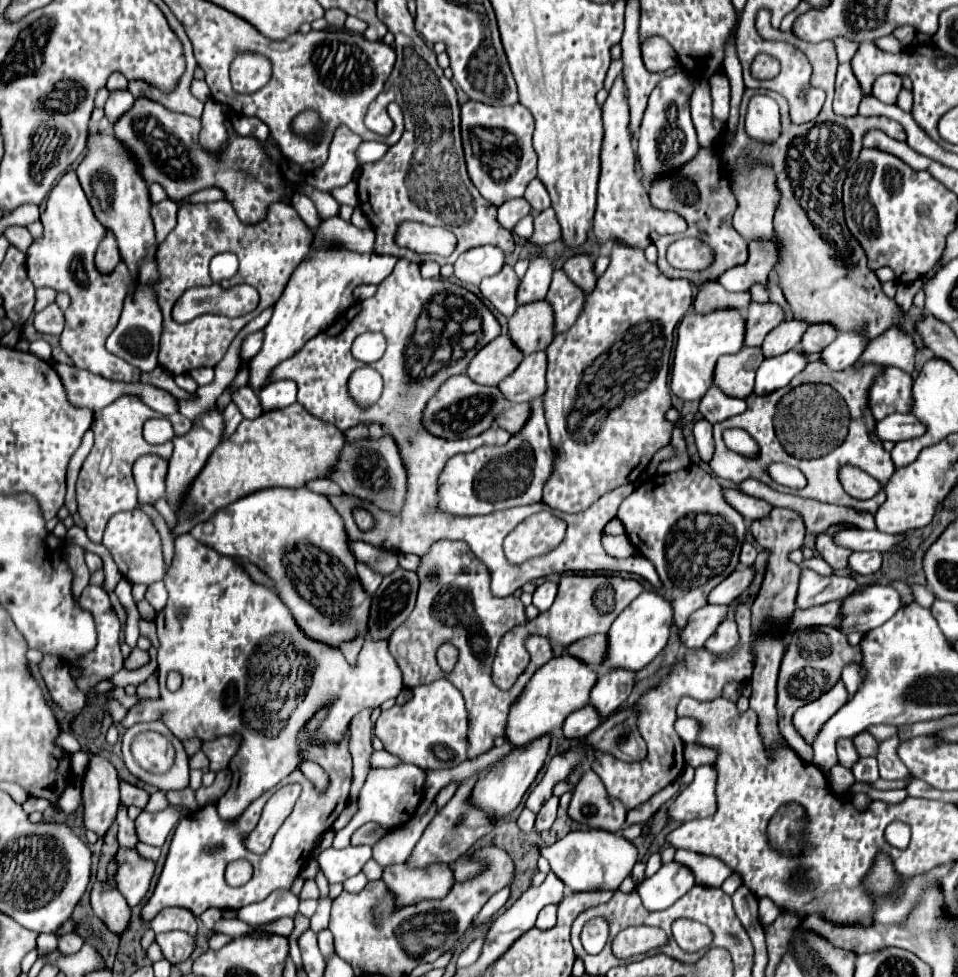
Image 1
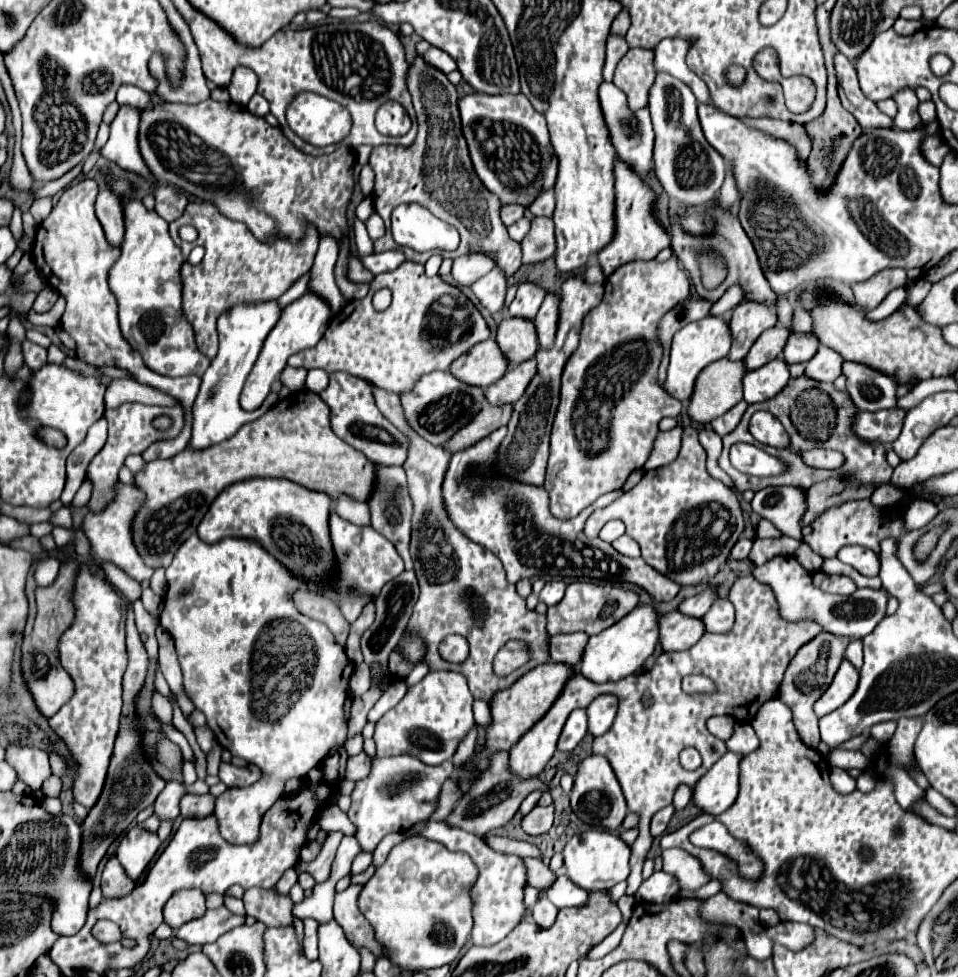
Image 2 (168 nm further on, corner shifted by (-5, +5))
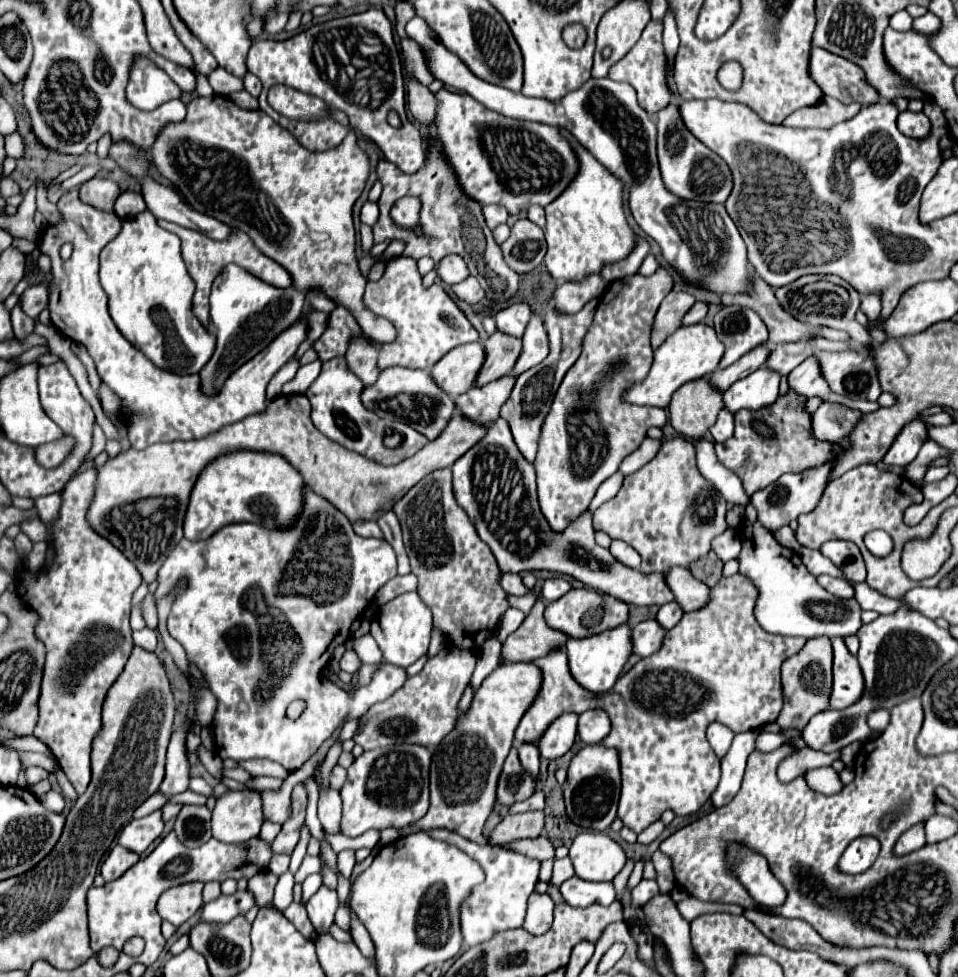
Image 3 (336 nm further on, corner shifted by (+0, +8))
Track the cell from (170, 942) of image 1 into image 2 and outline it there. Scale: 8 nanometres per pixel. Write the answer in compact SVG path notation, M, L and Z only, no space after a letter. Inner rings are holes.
M226 906L216 910L206 910L206 914L198 920L192 920L176 930L176 938L186 940L188 944L208 944L220 938L224 932L242 926L246 922L246 914L234 914Z

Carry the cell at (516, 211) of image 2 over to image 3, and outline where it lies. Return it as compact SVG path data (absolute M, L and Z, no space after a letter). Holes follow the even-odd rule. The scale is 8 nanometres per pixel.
M485 205L483 215L485 215L485 221L489 223L491 229L495 229L501 223L507 223L507 219L509 219L509 211L501 205Z

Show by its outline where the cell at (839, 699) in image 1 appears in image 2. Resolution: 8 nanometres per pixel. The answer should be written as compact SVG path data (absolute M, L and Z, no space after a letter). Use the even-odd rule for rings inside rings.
M844 658L836 676L834 676L834 680L832 680L832 684L830 684L830 688L824 692L824 696L814 706L816 716L830 714L832 710L846 704L848 698L858 688L858 678L860 678L858 670L854 666L850 666L850 662L846 662L846 658Z

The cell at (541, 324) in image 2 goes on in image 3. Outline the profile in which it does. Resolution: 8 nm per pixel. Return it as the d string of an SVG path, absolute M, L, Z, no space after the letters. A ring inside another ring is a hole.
M531 313L531 321L523 335L523 351L513 367L513 375L521 375L529 367L535 367L537 363L541 363L547 357L547 351L549 351L549 343L547 343L543 319L541 315Z

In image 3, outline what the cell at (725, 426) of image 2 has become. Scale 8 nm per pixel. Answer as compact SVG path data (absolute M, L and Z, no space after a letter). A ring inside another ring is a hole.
M723 409L719 413L719 417L717 417L717 423L709 431L711 431L711 435L713 435L715 441L729 439L733 435L733 413L727 411L727 409Z

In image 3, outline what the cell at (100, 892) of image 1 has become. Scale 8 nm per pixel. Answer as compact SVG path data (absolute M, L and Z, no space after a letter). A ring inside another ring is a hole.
M115 845L111 849L111 853L107 855L105 863L101 865L101 877L105 879L105 883L109 881L115 881L119 879L127 869L131 869L141 857L139 855L133 855L131 851L125 851L123 847Z

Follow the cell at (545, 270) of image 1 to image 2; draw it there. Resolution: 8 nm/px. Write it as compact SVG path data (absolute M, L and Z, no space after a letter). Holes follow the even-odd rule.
M520 284L518 286L518 292L516 292L516 298L512 300L512 304L508 306L508 314L512 318L526 318L526 320L532 320L544 300L546 292L536 286L536 284Z

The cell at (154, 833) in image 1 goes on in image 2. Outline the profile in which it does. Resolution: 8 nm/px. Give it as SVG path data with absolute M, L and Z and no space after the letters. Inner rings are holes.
M168 782L166 788L160 792L160 796L154 802L154 812L162 820L166 820L166 818L170 818L170 820L178 818L180 816L178 804L180 804L180 798L182 796L186 796L184 784L180 784L180 782Z

